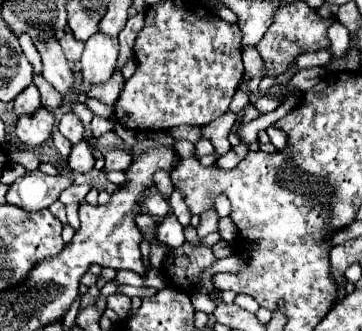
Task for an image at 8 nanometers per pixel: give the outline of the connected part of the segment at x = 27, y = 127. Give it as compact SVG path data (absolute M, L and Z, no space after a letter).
M38 108L34 114L20 116L16 122L16 136L28 150L34 150L52 136L56 118L50 110Z

